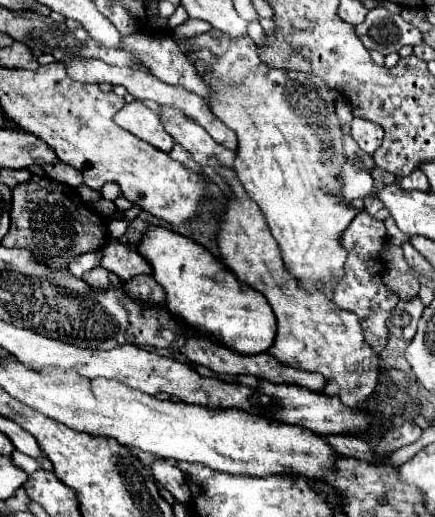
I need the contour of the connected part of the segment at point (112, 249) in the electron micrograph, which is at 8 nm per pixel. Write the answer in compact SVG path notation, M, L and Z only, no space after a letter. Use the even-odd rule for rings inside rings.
M114 238L104 246L100 266L118 274L124 282L138 274L152 274L152 266L140 256L134 244L122 244Z

